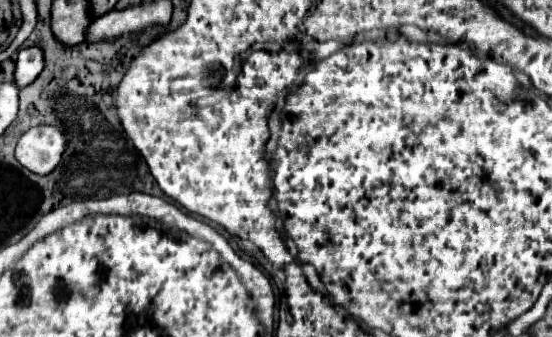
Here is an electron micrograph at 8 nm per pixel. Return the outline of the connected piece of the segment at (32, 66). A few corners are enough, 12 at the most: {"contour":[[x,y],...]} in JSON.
{"contour":[[40,47],[18,53],[16,85],[30,85],[44,69]]}

